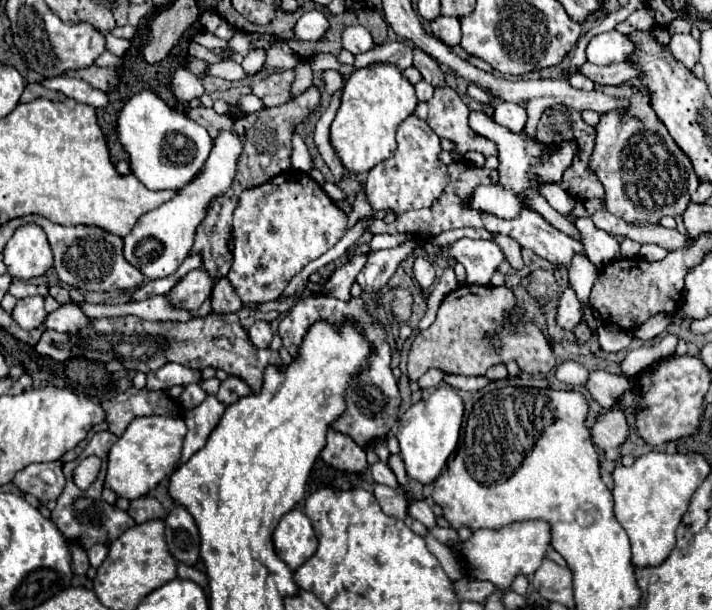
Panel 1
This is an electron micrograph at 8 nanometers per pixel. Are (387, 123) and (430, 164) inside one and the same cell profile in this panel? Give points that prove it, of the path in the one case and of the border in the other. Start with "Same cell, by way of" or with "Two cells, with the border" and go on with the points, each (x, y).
Two cells, with the border (368, 172), (378, 163), (391, 159), (395, 155), (398, 127), (404, 119), (414, 114)

